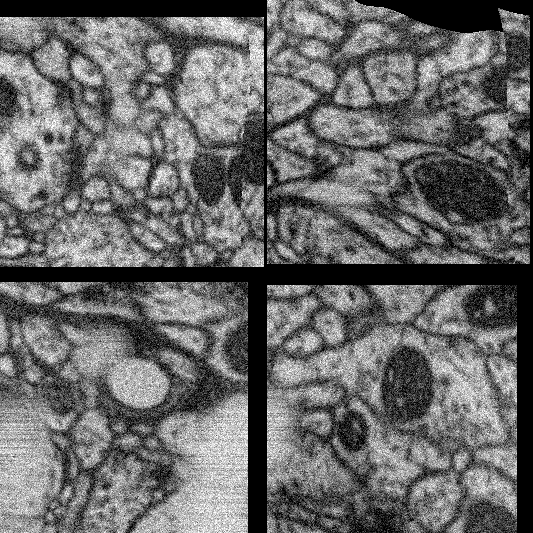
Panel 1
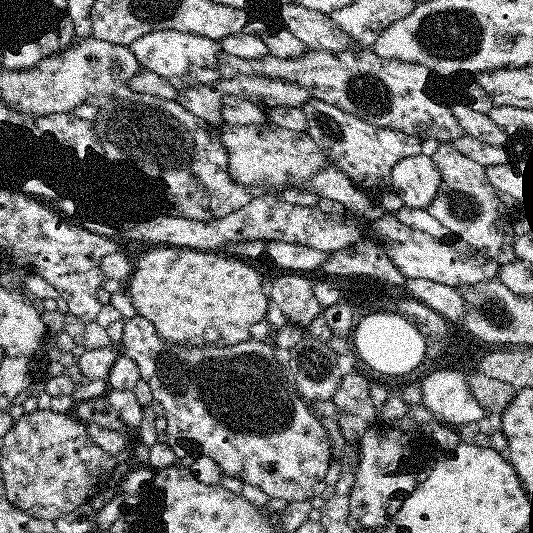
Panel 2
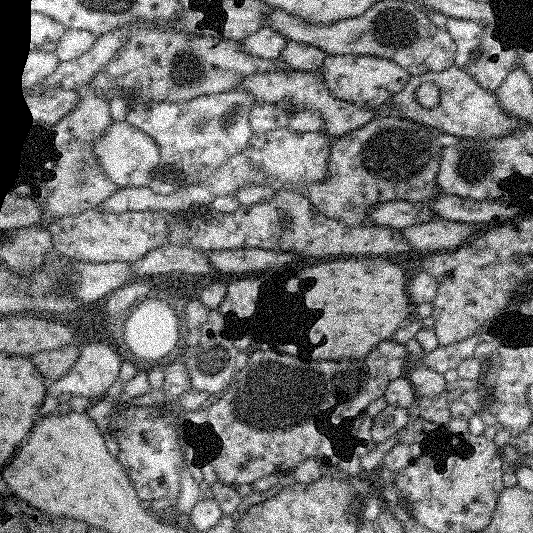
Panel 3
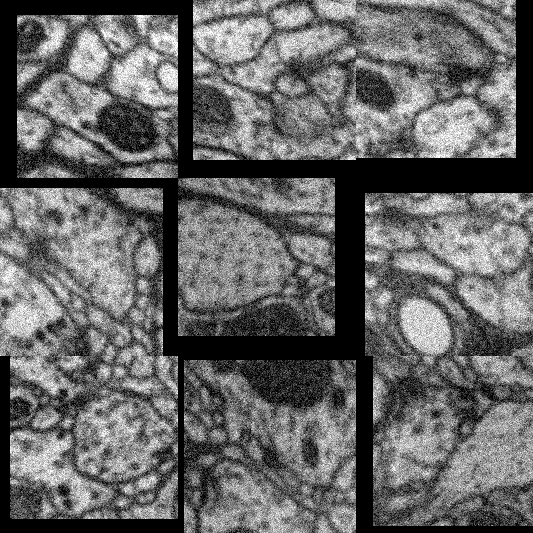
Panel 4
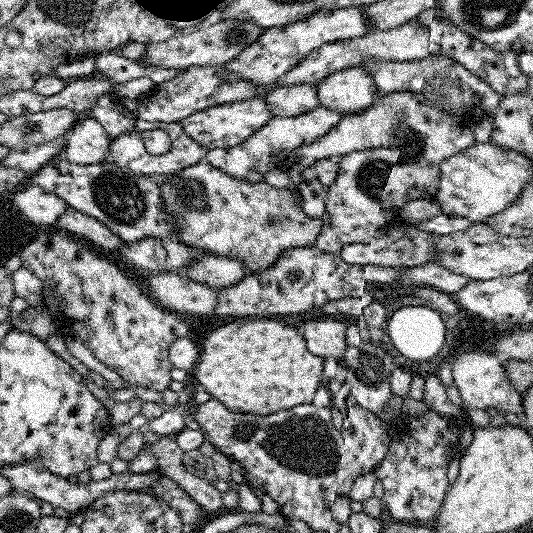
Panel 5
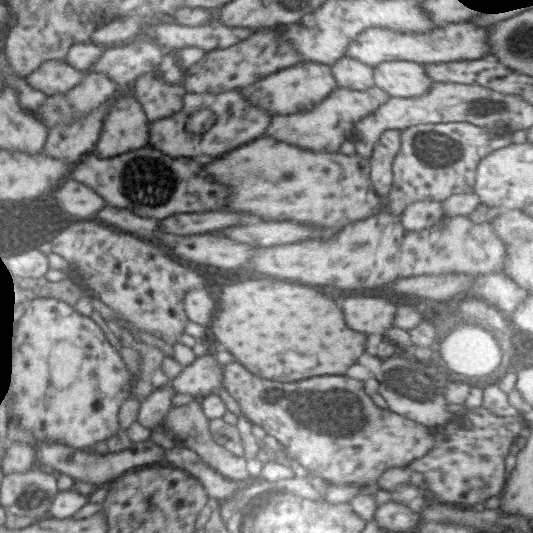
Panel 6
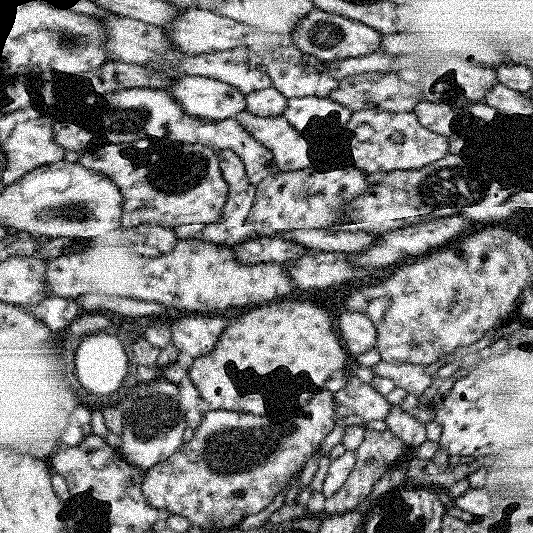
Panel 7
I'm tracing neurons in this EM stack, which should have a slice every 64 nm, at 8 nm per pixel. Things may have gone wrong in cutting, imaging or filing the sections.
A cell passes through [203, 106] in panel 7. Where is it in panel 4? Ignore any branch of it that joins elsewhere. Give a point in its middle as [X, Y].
[338, 5]

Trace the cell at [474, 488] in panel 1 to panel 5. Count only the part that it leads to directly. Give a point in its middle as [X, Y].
[514, 127]

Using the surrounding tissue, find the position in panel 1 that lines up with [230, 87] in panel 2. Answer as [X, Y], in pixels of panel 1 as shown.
[281, 393]

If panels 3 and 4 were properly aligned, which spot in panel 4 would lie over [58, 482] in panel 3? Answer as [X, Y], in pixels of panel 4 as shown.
[520, 461]

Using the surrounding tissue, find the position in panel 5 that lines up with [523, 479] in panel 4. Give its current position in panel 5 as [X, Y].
[511, 527]

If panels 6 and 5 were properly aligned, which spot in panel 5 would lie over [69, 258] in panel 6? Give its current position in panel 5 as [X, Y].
[40, 275]

